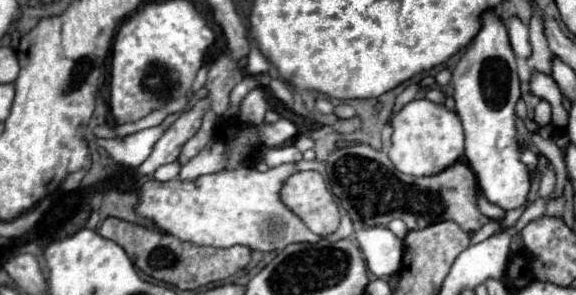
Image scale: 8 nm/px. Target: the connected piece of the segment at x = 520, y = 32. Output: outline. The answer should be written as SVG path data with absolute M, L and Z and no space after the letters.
M511 17L507 21L507 33L509 33L509 41L511 41L511 47L513 47L515 55L519 59L529 59L529 55L531 55L531 41L529 41L527 25L523 25L517 17Z

